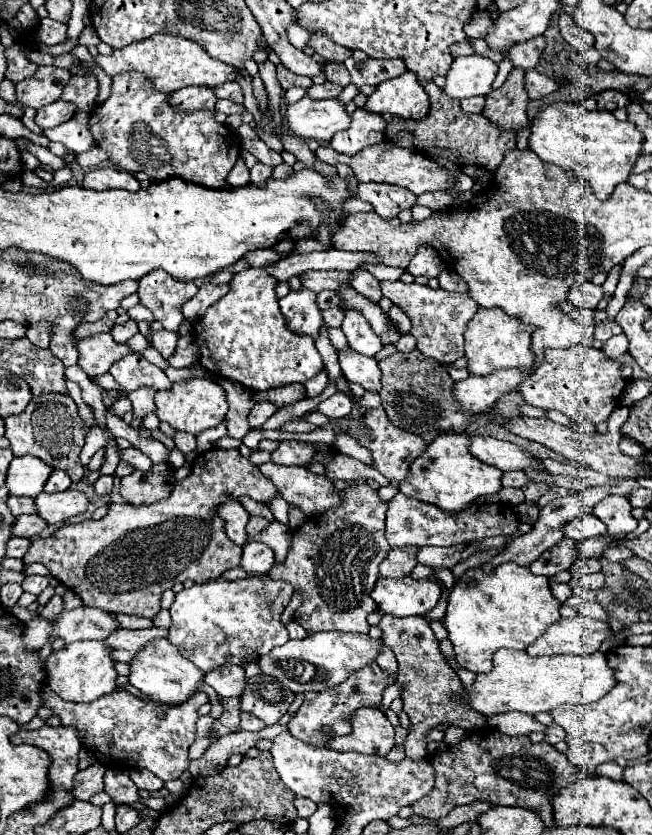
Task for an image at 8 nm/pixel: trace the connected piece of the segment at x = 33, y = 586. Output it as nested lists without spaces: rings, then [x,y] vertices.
[[[26,576],[26,580],[22,582],[24,592],[36,594],[36,596],[38,596],[46,586],[48,586],[48,578],[44,578],[44,576]]]

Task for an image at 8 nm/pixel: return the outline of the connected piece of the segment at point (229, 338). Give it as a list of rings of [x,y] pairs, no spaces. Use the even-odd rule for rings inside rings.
[[[248,268],[234,274],[230,292],[214,302],[204,318],[194,324],[200,360],[206,370],[240,382],[248,390],[270,390],[292,382],[304,384],[324,368],[314,338],[288,330],[278,306],[276,286],[278,280],[264,268]]]

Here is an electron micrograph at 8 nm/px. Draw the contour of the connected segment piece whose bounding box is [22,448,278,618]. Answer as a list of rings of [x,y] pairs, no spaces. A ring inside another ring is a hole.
[[[212,448],[204,454],[200,454],[194,464],[192,464],[192,474],[180,482],[176,482],[172,494],[168,498],[164,498],[162,502],[156,502],[156,504],[150,504],[150,506],[132,506],[132,504],[110,504],[108,512],[104,518],[100,520],[84,520],[84,522],[78,522],[78,524],[66,524],[62,528],[58,528],[52,536],[48,538],[36,538],[30,546],[30,550],[26,552],[26,556],[22,558],[24,566],[28,564],[34,564],[34,562],[42,562],[52,574],[54,578],[58,578],[64,586],[68,586],[74,594],[78,594],[84,602],[84,606],[96,606],[96,608],[102,608],[106,612],[112,612],[112,614],[136,614],[136,616],[146,616],[146,618],[154,618],[158,612],[160,612],[160,596],[164,590],[170,590],[174,584],[182,584],[184,580],[194,580],[194,582],[208,582],[210,578],[218,578],[222,576],[226,570],[232,570],[232,568],[238,568],[238,562],[242,558],[242,548],[238,548],[234,542],[230,542],[230,538],[226,536],[224,532],[224,522],[222,518],[218,516],[216,512],[216,506],[226,502],[226,500],[238,500],[240,496],[248,496],[256,502],[268,502],[272,500],[274,496],[278,494],[278,490],[274,488],[274,484],[264,478],[258,468],[254,464],[250,464],[248,458],[244,458],[238,450],[220,450],[220,448]]]

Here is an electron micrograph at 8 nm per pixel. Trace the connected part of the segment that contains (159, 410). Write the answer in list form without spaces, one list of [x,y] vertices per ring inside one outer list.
[[[190,378],[176,382],[172,384],[170,390],[158,390],[154,400],[156,400],[156,416],[162,422],[168,422],[174,430],[190,432],[194,436],[198,436],[208,428],[218,426],[228,414],[228,402],[222,386],[206,378]]]

